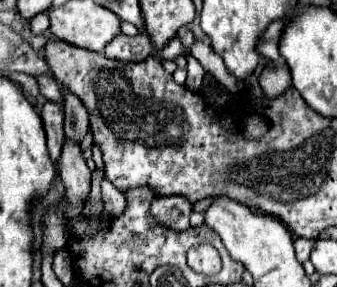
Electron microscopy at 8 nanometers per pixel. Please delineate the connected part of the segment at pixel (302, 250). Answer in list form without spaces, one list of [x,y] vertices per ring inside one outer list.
[[[296,238],[296,240],[294,240],[294,246],[296,246],[296,258],[298,258],[298,262],[302,264],[302,262],[306,262],[306,260],[308,260],[310,250],[312,250],[312,246],[314,246],[314,240]]]

